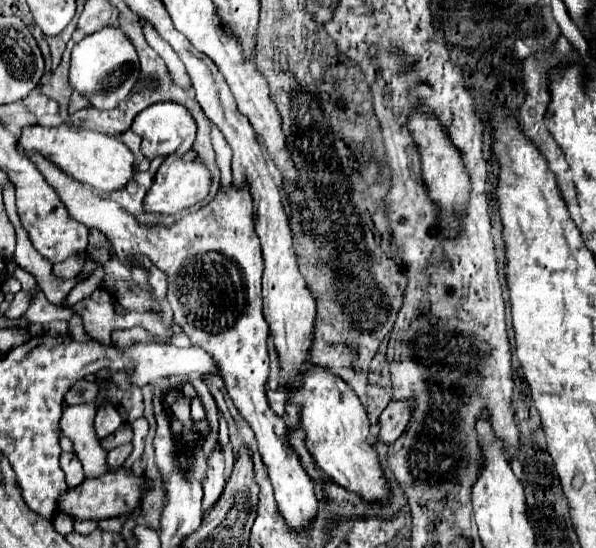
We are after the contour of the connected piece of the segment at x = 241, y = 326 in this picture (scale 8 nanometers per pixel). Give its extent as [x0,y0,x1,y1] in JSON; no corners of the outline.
[27,154,317,530]

